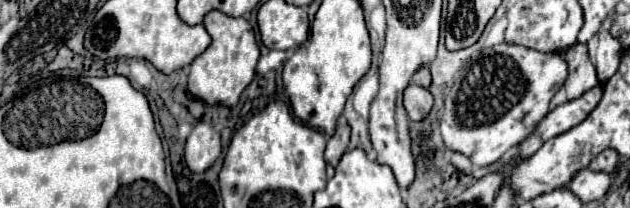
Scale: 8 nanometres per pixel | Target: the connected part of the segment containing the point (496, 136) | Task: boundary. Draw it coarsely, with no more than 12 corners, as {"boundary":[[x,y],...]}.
{"boundary":[[509,43],[463,65],[439,121],[475,167],[537,129],[559,53]]}

